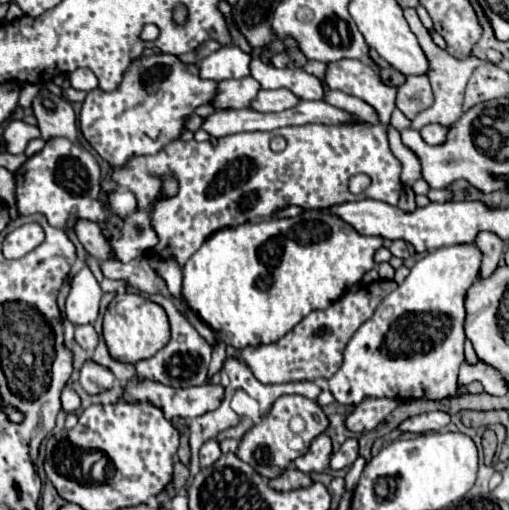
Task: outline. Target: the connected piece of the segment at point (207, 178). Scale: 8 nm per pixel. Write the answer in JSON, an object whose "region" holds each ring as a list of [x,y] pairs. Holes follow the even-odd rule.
{"region":[[[379,117],[379,121],[377,121],[375,125],[371,125],[371,123],[349,123],[349,125],[299,125],[299,127],[283,127],[283,129],[275,129],[275,131],[235,133],[235,135],[221,137],[215,147],[213,147],[209,141],[197,143],[195,139],[193,139],[193,141],[181,141],[181,139],[177,139],[177,141],[171,141],[167,147],[163,147],[157,155],[133,157],[133,159],[129,159],[127,165],[123,165],[123,167],[113,167],[113,179],[117,181],[117,185],[121,185],[121,187],[125,187],[125,189],[129,189],[129,191],[135,193],[135,197],[137,197],[137,207],[139,207],[139,209],[145,209],[147,205],[153,203],[153,213],[151,213],[151,217],[153,217],[153,227],[155,227],[155,231],[157,231],[157,235],[159,235],[159,247],[157,247],[157,249],[159,249],[159,255],[163,255],[163,257],[171,257],[171,255],[173,255],[179,265],[185,265],[185,261],[187,261],[187,259],[201,247],[201,243],[203,243],[209,235],[213,235],[215,231],[219,231],[219,229],[223,229],[223,227],[241,225],[241,223],[245,223],[245,221],[255,221],[255,217],[271,217],[279,207],[285,207],[285,205],[299,205],[299,207],[305,207],[305,209],[319,209],[319,207],[331,207],[331,205],[345,203],[345,201],[361,201],[361,199],[375,199],[375,201],[385,201],[385,203],[389,203],[389,205],[397,205],[399,195],[401,195],[401,189],[403,189],[399,175],[401,175],[401,163],[399,163],[399,159],[397,159],[397,157],[391,153],[391,149],[389,149],[389,141],[387,141],[387,119],[381,119],[381,117]],[[275,135],[283,135],[283,137],[287,139],[287,147],[285,147],[281,153],[275,153],[275,151],[271,151],[271,147],[269,147],[269,141],[271,141]],[[357,173],[369,175],[369,177],[371,177],[371,185],[369,185],[363,193],[353,195],[347,185],[349,185],[349,179],[351,179],[353,175],[357,175]],[[163,175],[175,175],[175,177],[179,179],[179,195],[177,195],[177,197],[173,197],[173,199],[159,199],[159,193],[161,193],[161,177],[163,177]]]}

